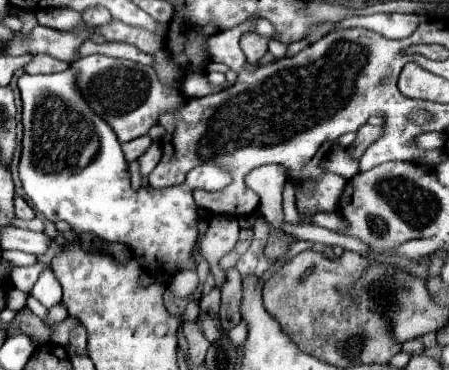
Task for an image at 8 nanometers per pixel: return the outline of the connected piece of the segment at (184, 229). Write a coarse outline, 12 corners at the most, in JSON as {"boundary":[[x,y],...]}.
{"boundary":[[73,70],[23,74],[17,172],[33,206],[197,270],[187,184],[133,190]]}

